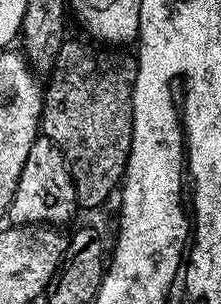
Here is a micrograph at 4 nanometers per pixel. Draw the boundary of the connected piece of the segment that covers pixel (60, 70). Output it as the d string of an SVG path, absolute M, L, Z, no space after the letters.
M68 38L60 46L60 54L48 76L50 85L47 83L44 88L40 132L64 154L78 204L81 207L98 208L113 192L115 195L116 189L122 183L122 177L126 175L134 129L134 87L138 61L131 53L130 56L126 53L129 51L103 50L93 43L90 44Z

